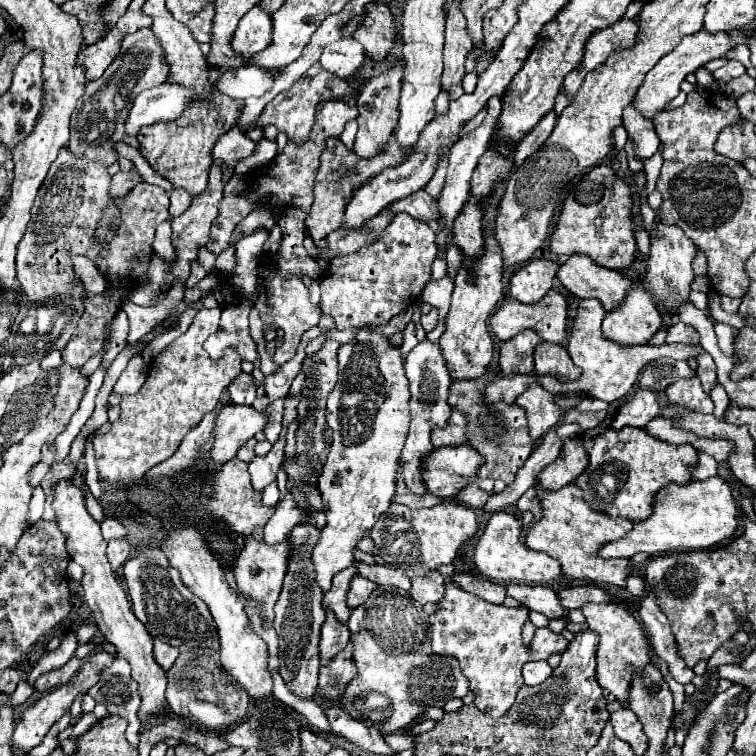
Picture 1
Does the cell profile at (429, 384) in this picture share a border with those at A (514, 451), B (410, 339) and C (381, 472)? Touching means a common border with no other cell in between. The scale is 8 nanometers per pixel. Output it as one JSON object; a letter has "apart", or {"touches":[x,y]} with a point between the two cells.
{"A":{"touches":[448,394]},"B":{"touches":[411,349]},"C":{"touches":[408,411]}}

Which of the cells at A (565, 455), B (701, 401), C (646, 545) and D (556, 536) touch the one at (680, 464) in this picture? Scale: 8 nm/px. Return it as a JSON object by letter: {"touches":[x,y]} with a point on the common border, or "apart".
{"A":{"touches":[587,465]},"B":"apart","C":{"touches":[656,494]},"D":{"touches":[597,509]}}

